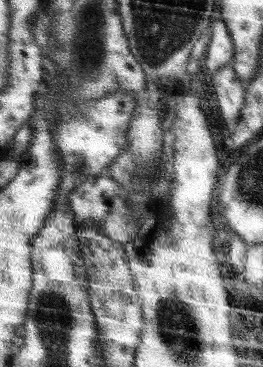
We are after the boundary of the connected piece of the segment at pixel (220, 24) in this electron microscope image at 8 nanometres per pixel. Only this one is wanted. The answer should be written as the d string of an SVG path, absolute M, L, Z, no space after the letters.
M221 17L213 22L213 26L212 43L206 61L211 77L224 66L233 63L236 54L235 39L227 21Z

